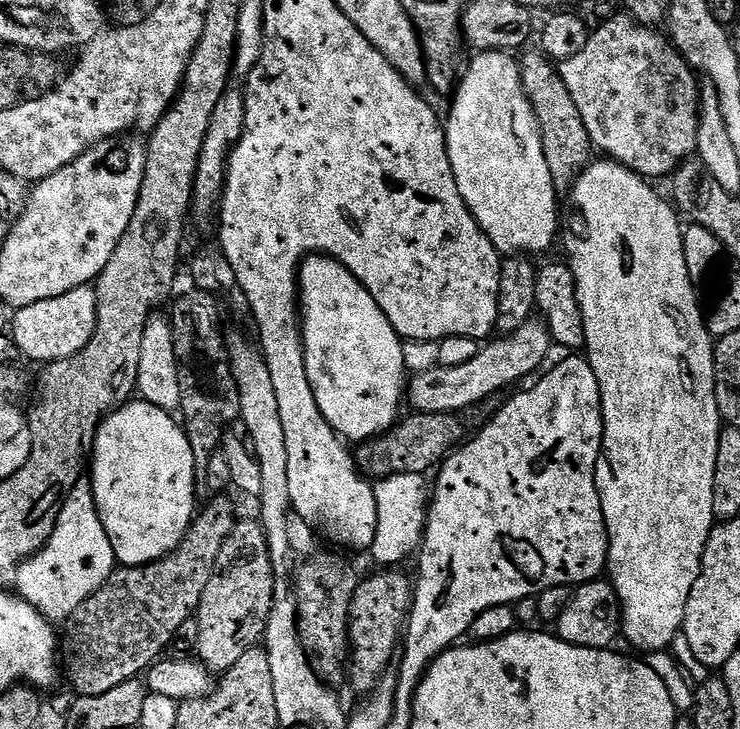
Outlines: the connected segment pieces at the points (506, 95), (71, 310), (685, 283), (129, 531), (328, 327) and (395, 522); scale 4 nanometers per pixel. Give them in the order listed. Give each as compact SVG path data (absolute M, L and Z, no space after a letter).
M482 52L473 55L455 89L454 97L456 101L452 104L452 109L446 116L446 131L444 137L448 143L448 153L450 154L450 166L454 174L454 182L458 182L458 194L466 202L468 209L474 214L478 226L490 238L490 242L502 254L532 254L528 252L544 252L552 243L558 240L558 200L556 204L556 187L558 181L555 176L550 174L550 166L546 162L546 154L542 150L542 134L540 133L540 123L536 117L536 112L532 108L532 103L528 100L528 94L524 91L524 83L520 77L520 66L515 55L507 52Z
M91 287L75 288L58 298L34 302L11 317L10 335L25 357L51 362L78 354L96 333L96 293Z
M600 158L571 181L568 201L562 204L562 244L569 256L570 267L576 279L576 298L584 319L584 348L589 366L598 378L602 414L604 415L604 446L602 460L608 463L608 476L597 475L596 485L602 502L602 514L608 531L607 579L620 600L620 627L623 639L628 639L640 654L662 652L671 649L684 627L684 611L690 590L700 577L700 563L704 557L704 547L717 523L714 514L714 470L718 462L718 442L722 431L722 421L716 397L716 349L714 337L708 333L705 313L700 313L696 301L697 285L686 270L684 253L684 228L677 209L667 199L663 200L645 177L631 172L611 158Z
M133 398L100 421L96 427L96 439L92 441L90 460L92 497L96 499L96 509L106 530L106 538L110 538L117 565L141 568L172 553L188 533L198 512L196 459L188 435L184 433L177 417L165 408Z
M313 254L305 256L298 269L298 315L304 338L306 378L314 390L314 402L322 410L322 418L345 441L371 441L383 435L401 419L400 400L406 396L406 369L402 350L402 337L390 326L390 318L382 314L378 302L333 256Z
M408 473L394 474L375 481L378 530L374 534L370 556L373 556L380 566L400 566L406 556L421 547L430 503L430 484L429 481L427 484L426 480L418 473Z

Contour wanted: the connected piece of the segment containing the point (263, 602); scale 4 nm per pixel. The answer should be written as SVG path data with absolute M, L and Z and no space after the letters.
M241 519L230 530L226 542L222 542L210 582L206 582L206 590L196 608L198 642L195 655L199 663L209 670L217 668L217 673L222 674L230 670L242 654L257 647L264 634L264 625L268 623L273 599L274 565L268 553L268 535L255 519Z

